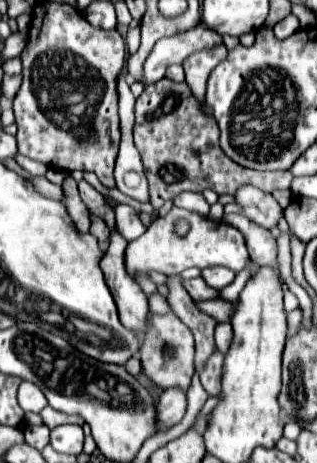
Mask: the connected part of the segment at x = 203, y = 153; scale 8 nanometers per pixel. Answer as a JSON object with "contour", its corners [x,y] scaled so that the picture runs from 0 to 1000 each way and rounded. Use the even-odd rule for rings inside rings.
{"contour":[[[543,171],[461,184],[454,201],[429,214],[423,231],[423,313],[448,339],[454,369],[473,395],[473,438],[498,456],[517,434],[555,425],[574,413],[675,408],[688,421],[738,421],[763,400],[801,400],[839,417],[864,408],[915,408],[915,369],[801,369],[738,356],[700,330],[688,309],[688,266],[631,240],[625,218],[587,179],[549,179]]]}

